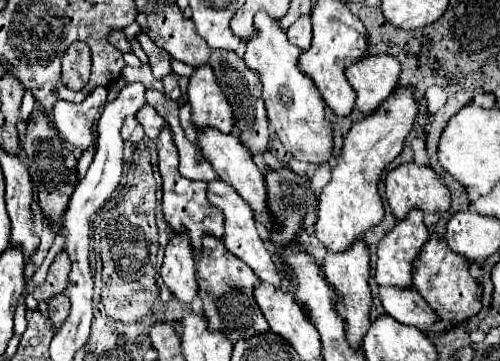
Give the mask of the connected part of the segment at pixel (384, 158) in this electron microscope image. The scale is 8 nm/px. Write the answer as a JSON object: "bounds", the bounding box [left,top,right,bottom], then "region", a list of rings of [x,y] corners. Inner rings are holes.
{"bounds":[316,86,422,252],"region":[[[398,86],[376,112],[356,122],[344,138],[342,152],[332,168],[332,178],[324,186],[318,204],[316,238],[332,252],[342,252],[352,246],[366,230],[384,218],[384,206],[378,194],[378,180],[382,170],[402,152],[404,140],[410,134],[416,116],[422,110],[414,98],[412,86]]]}

